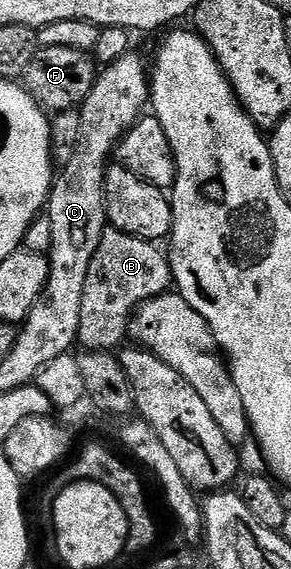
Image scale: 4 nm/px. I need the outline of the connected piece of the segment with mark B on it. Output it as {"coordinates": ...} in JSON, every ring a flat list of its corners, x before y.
{"coordinates":[[106,227,103,238,99,238,99,250,91,258,91,270,87,270,87,286,83,286,83,307,79,309,79,334,77,344,90,352,113,352,126,343,129,322,141,304,151,298,170,291,173,272,169,269,169,258,156,243,140,240,131,234,123,234,118,228]]}

